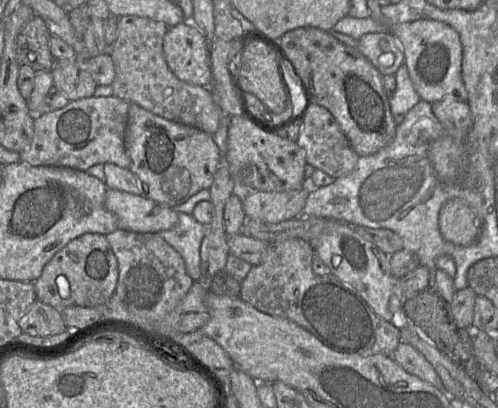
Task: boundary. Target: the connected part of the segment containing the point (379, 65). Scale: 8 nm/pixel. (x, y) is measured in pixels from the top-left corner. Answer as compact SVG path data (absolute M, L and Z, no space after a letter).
M390 32L366 33L357 40L356 48L381 75L395 74L405 61L400 44Z

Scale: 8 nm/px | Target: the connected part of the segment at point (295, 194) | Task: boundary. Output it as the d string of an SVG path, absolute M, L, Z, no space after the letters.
M305 187L285 192L252 190L242 205L247 219L277 224L297 218L308 194Z

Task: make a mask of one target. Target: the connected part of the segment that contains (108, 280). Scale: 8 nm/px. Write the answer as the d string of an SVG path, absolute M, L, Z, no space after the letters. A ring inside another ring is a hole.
M86 233L70 241L58 251L44 266L40 277L34 281L37 300L62 310L68 306L96 307L108 302L115 293L119 269L117 258L105 235ZM58 276L65 276L70 285L70 296L67 299L60 297L57 287Z

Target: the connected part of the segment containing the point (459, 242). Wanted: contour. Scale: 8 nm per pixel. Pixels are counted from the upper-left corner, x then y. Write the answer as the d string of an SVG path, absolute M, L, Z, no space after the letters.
M459 200L446 202L439 212L443 239L456 246L469 246L479 237L482 221L477 213Z

